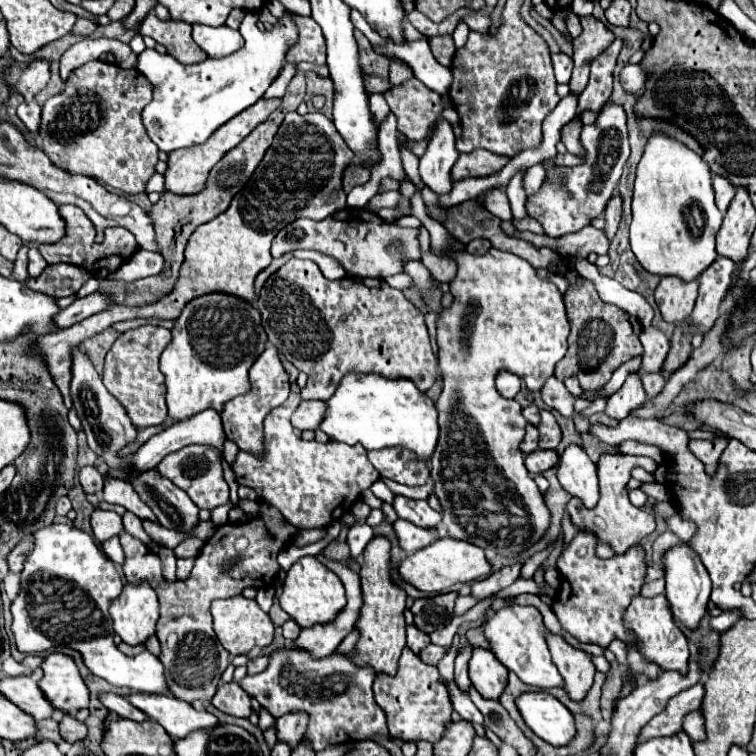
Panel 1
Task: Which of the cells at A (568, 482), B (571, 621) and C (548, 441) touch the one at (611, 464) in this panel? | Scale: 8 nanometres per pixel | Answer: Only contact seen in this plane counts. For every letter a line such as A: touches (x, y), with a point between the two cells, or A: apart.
A: touches (598, 491)
B: touches (591, 533)
C: apart

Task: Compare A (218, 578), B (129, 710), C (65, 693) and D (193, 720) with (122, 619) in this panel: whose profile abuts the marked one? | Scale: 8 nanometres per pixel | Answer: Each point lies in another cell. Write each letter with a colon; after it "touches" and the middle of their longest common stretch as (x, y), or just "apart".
A: touches (156, 597)
B: apart
C: apart
D: apart

